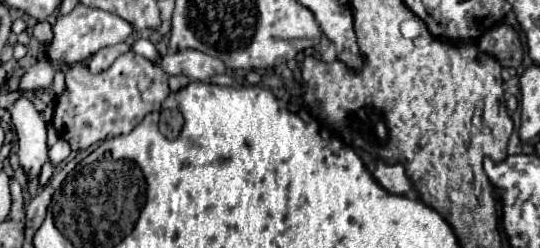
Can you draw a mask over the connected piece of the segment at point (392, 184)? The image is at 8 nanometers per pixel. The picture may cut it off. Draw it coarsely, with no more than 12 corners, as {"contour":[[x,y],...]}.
{"contour":[[376,163],[374,179],[390,193],[406,195],[412,181],[404,165]]}

